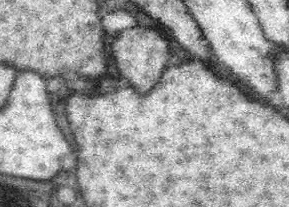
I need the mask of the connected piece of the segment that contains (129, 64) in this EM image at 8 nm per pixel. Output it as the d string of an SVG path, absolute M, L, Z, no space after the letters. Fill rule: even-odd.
M127 28L118 32L109 44L109 54L115 64L119 79L127 80L137 94L145 94L155 86L159 76L164 71L166 60L169 58L168 43L163 38L157 38L157 32L145 28Z

